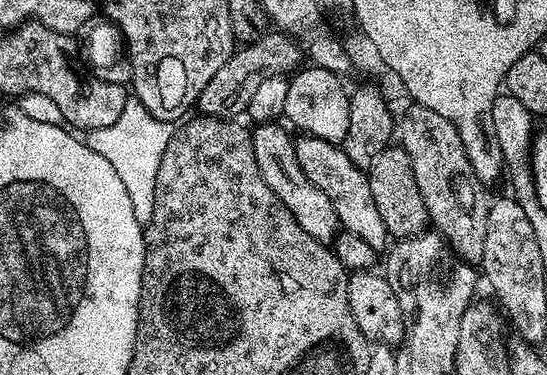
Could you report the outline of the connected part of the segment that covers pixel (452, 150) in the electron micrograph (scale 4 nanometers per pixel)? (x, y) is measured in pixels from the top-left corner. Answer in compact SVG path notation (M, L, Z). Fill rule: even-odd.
M409 104L405 115L399 118L399 145L411 156L411 172L415 184L419 184L419 196L427 204L432 229L445 239L446 246L462 263L480 263L487 241L487 216L491 197L486 183L475 176L471 160L467 160L467 148L459 140L459 132L451 120L423 108Z

